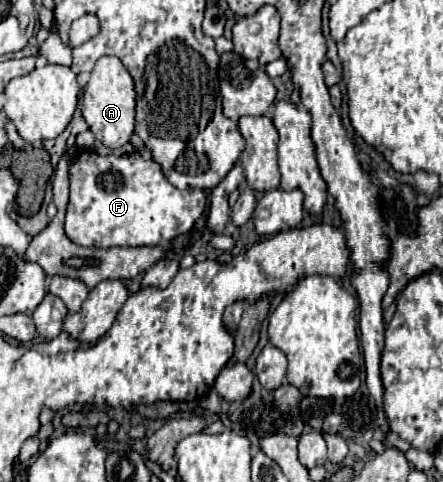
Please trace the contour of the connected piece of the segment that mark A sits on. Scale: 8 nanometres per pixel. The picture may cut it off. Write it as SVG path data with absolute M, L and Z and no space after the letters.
M105 55L95 63L89 83L83 91L81 113L95 139L101 141L105 147L123 147L131 139L135 127L135 85L117 57Z

